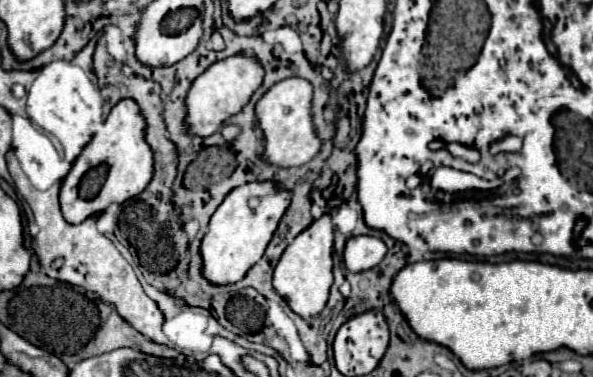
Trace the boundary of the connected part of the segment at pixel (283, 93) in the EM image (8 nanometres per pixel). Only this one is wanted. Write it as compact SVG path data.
M286 78L274 84L256 104L258 124L266 136L264 158L276 166L302 166L320 154L322 140L312 120L312 84L306 78Z

